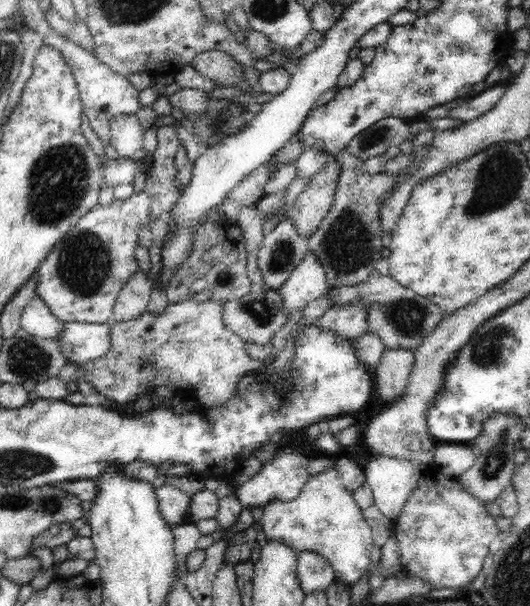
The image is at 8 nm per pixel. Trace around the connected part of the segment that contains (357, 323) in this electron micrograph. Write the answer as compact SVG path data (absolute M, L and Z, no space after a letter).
M355 300L345 306L329 308L320 316L315 325L320 330L328 330L347 340L359 338L366 330L366 308L362 300Z

